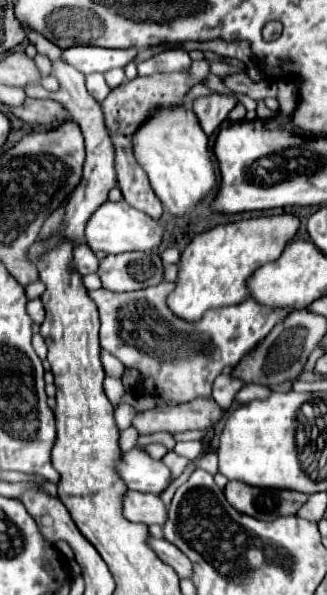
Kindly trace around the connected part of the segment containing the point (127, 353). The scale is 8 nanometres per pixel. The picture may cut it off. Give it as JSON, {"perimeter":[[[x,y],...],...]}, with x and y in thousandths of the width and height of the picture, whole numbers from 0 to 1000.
{"perimeter":[[[489,474],[483,481],[416,491],[336,491],[324,484],[281,487],[275,501],[306,524],[306,582],[355,598],[385,618],[422,622],[416,666],[471,666],[495,672],[575,676],[648,662],[654,635],[691,618],[722,615],[807,568],[881,521],[832,521],[783,511],[771,501],[685,518],[636,521],[606,541],[544,534],[508,511],[538,474]]]}

